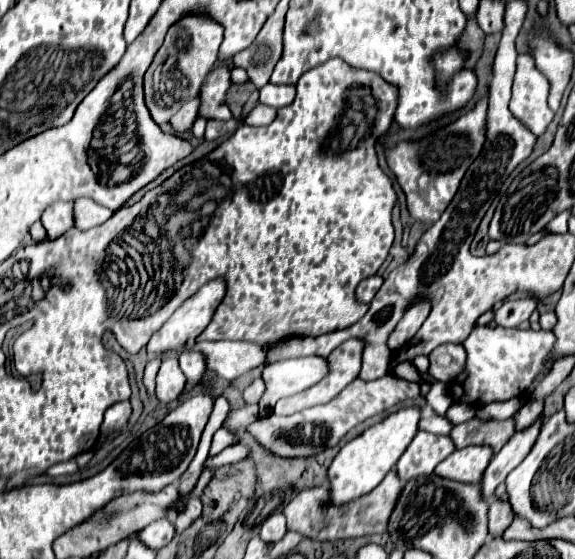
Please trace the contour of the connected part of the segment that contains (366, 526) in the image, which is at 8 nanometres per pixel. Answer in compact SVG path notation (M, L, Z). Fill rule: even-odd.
M391 470L391 474L387 474L387 478L375 488L371 490L371 494L365 494L363 498L355 498L349 504L341 504L335 506L329 500L329 490L319 486L315 490L307 488L303 492L299 492L283 510L285 518L287 518L287 530L299 532L311 540L341 540L341 538L359 538L359 536L371 536L371 534L383 534L387 532L387 524L389 524L389 510L393 512L401 492L403 492L405 482L397 476L397 470Z

